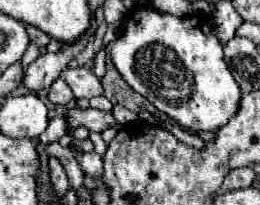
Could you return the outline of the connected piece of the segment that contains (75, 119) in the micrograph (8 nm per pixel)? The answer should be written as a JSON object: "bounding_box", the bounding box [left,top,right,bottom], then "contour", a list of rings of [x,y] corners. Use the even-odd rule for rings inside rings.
{"bounding_box":[66,108,122,132],"contour":[[[80,108],[68,110],[66,118],[68,118],[70,132],[74,128],[78,128],[78,126],[88,128],[90,132],[104,132],[106,128],[116,128],[116,130],[122,128],[116,122],[116,118],[114,118],[112,112],[102,112],[102,110],[94,110],[94,108],[88,108],[88,110],[80,110]]]}

